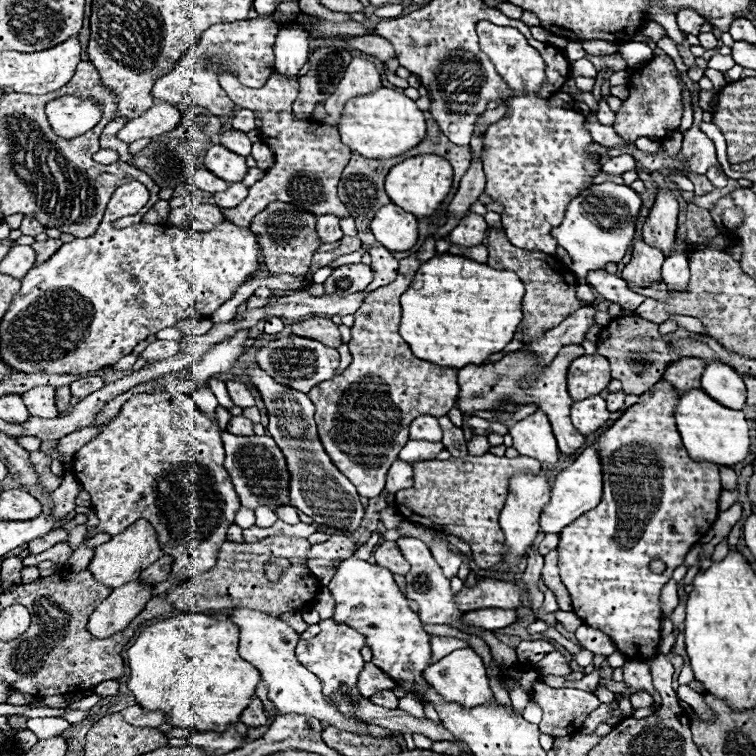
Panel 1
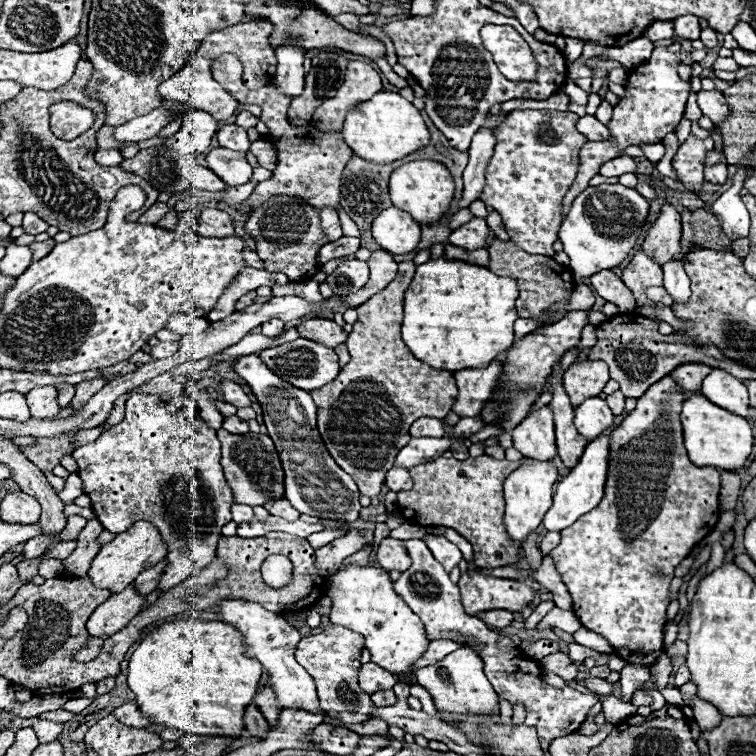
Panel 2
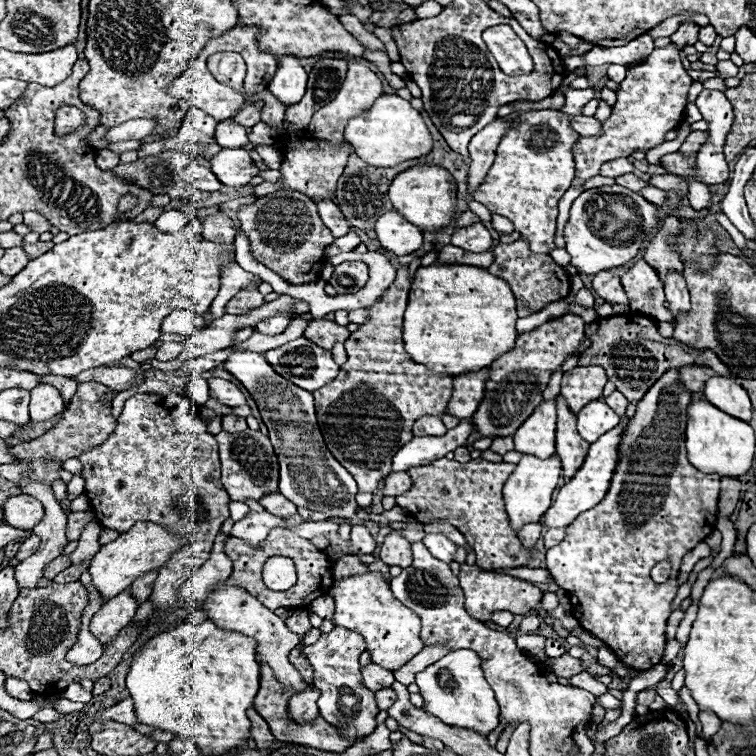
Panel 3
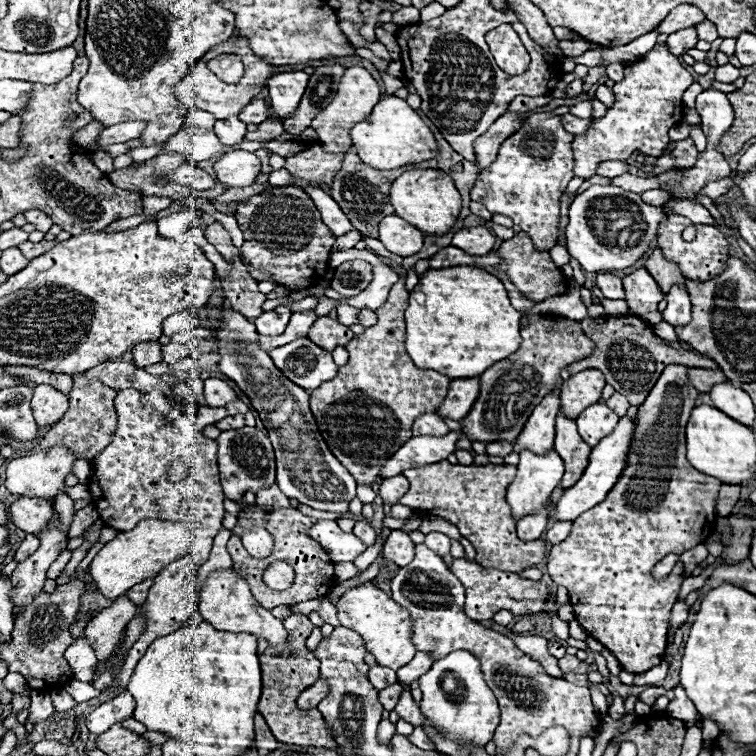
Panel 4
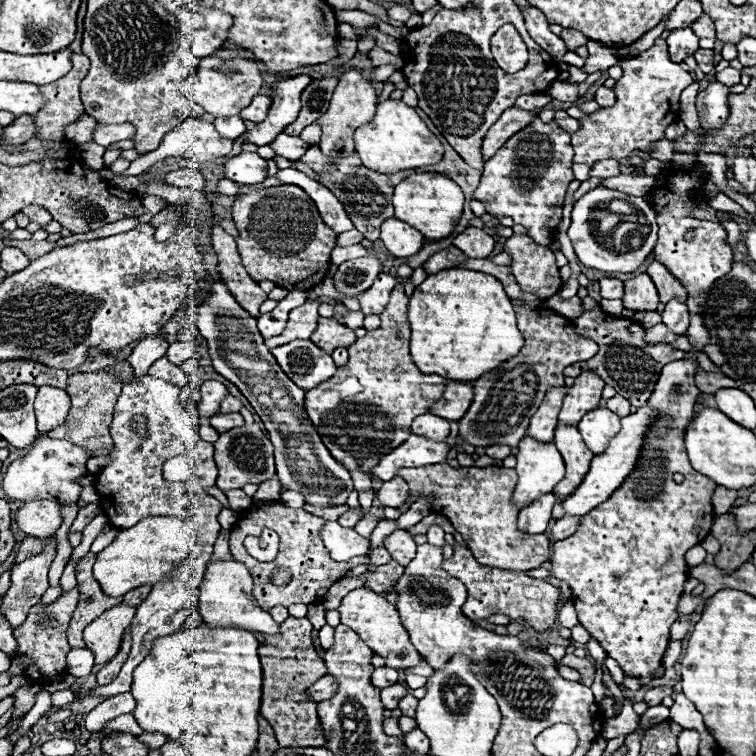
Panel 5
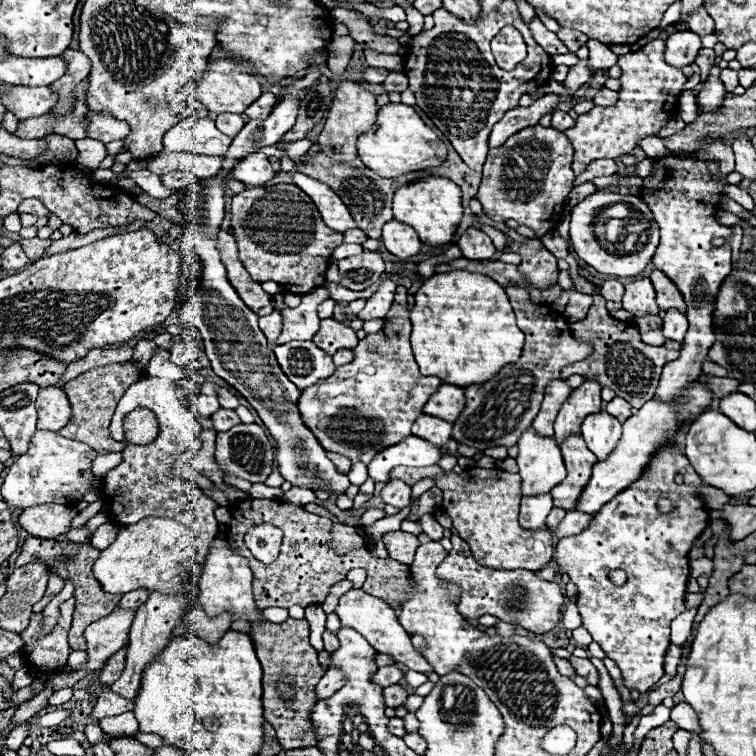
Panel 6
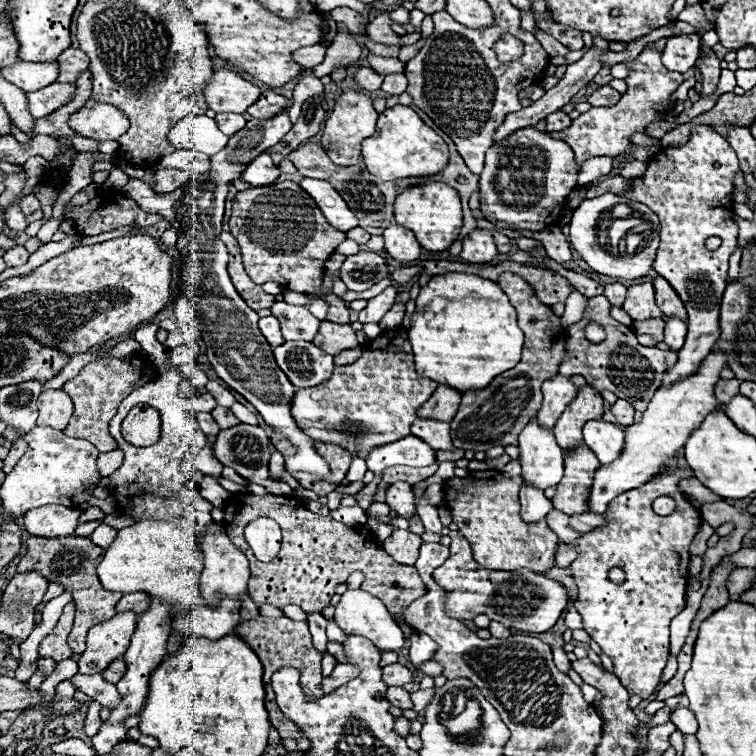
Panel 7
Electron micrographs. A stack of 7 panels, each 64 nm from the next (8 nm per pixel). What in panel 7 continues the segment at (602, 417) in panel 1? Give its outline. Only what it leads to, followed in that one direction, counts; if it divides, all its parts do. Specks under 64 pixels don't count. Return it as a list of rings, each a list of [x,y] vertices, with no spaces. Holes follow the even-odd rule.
[[[604,418],[584,424],[584,442],[598,456],[600,464],[610,464],[624,448],[624,432]]]

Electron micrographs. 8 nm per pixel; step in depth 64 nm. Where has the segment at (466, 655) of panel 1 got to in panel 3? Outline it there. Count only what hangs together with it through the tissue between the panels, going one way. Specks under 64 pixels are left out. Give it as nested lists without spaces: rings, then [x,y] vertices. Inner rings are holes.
[[[454,650],[416,674],[416,684],[424,696],[424,710],[438,716],[444,724],[454,728],[474,730],[488,736],[498,726],[500,706],[490,684],[484,680],[480,658],[472,650]]]

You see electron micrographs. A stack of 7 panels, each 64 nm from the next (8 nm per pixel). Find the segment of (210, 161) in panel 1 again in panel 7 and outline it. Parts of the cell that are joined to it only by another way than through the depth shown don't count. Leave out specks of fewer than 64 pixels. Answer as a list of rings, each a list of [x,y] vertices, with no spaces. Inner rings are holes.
[[[260,154],[260,156],[256,156],[256,160],[246,164],[246,170],[240,178],[244,182],[248,182],[250,186],[264,186],[264,184],[276,182],[278,176],[280,176],[280,170],[272,162],[270,154]]]

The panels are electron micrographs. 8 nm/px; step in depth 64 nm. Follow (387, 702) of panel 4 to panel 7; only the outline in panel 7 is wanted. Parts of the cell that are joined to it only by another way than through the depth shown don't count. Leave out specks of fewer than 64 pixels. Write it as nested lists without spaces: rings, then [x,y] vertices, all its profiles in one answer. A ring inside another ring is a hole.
[[[390,686],[386,690],[386,696],[388,696],[388,702],[400,710],[410,710],[412,708],[412,702],[410,702],[410,694],[400,688],[400,686]]]

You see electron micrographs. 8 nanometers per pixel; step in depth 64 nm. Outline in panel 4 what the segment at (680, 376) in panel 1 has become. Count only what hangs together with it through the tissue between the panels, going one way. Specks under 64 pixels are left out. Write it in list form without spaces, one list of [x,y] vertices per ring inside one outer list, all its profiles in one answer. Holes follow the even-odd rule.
[[[690,368],[688,380],[698,392],[710,392],[712,384],[726,382],[728,378],[720,370],[706,370],[706,368]]]

